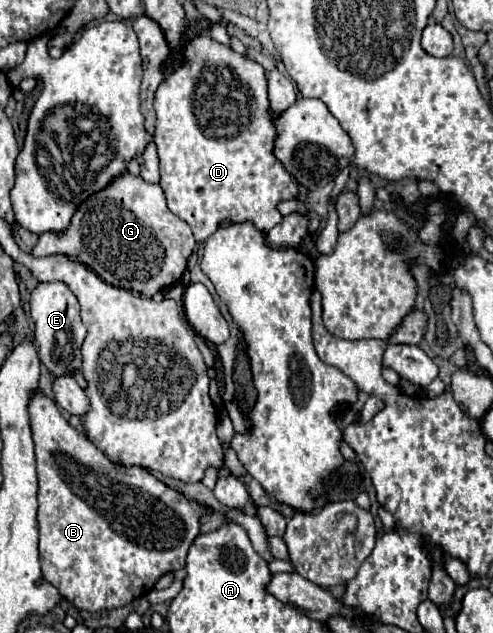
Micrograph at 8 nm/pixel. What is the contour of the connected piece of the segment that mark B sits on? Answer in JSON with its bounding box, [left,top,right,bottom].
[28,390,206,612]

